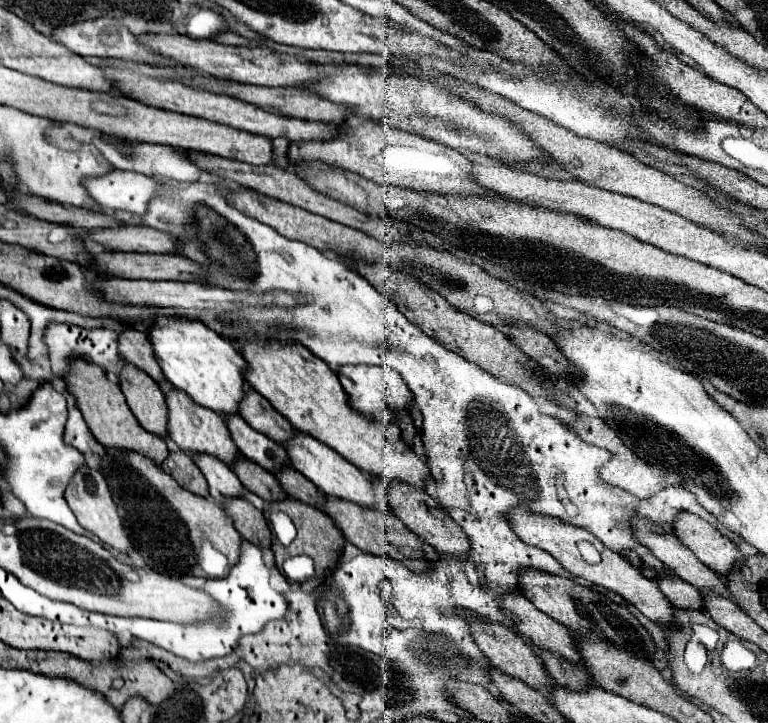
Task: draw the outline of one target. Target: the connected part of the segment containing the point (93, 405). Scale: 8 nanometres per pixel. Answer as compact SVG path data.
M80 356L70 358L68 362L68 374L64 376L64 382L68 386L68 392L74 396L90 432L94 438L104 446L116 446L116 448L130 448L134 452L142 452L150 456L156 464L162 464L162 460L168 456L168 448L162 436L150 434L144 430L128 407L124 394L120 392L120 386L108 378L108 374L98 366L92 364Z

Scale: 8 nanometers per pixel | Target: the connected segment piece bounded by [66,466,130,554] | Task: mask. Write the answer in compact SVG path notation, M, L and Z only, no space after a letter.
M82 466L76 470L76 474L72 476L68 488L66 488L66 502L70 506L70 510L74 512L74 516L78 518L78 522L90 530L92 534L96 534L102 542L110 544L112 548L120 550L122 554L128 554L130 550L130 540L122 528L122 522L120 522L120 516L114 508L114 502L112 502L112 494L102 478L102 474L96 470L96 468L90 468L90 466Z

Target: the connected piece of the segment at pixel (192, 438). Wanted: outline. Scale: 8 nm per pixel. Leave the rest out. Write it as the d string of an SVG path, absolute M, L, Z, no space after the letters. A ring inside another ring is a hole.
M170 386L166 392L166 404L168 404L168 436L184 452L206 452L216 458L222 458L226 464L232 464L240 456L238 448L230 440L230 432L224 424L224 418L218 412L204 408L200 404L194 404L194 400L190 396L186 396L184 390L178 390L174 386ZM190 412L198 414L198 420L192 420Z

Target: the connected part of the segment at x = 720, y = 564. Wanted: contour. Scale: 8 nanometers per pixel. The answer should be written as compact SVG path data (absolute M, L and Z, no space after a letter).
M692 512L676 514L672 534L720 576L726 576L736 562L740 564L744 560L730 538Z

